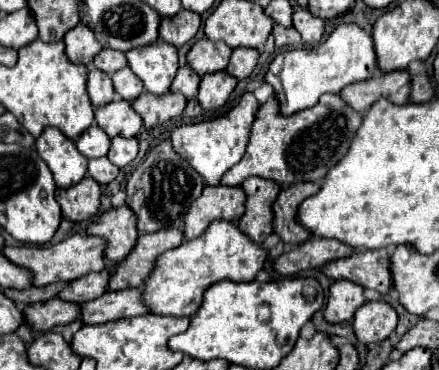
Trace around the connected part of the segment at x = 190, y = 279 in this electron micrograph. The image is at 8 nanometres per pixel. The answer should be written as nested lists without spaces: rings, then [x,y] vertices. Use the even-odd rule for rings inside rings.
[[[216,220],[206,228],[206,232],[200,234],[200,238],[182,242],[178,248],[172,248],[172,250],[168,250],[168,252],[164,252],[156,258],[154,270],[150,272],[150,278],[146,280],[146,284],[142,286],[142,300],[144,300],[150,314],[158,314],[158,316],[192,316],[200,308],[204,290],[208,286],[212,286],[214,282],[220,282],[220,280],[252,282],[256,278],[258,270],[262,270],[266,254],[268,254],[266,248],[254,244],[252,240],[248,240],[248,236],[244,236],[234,222]]]

